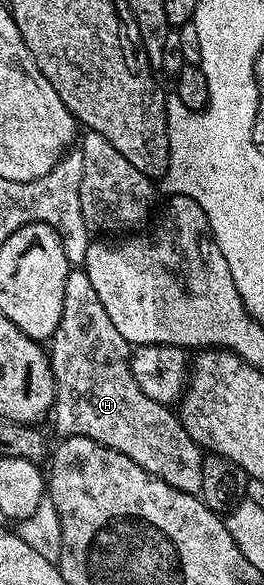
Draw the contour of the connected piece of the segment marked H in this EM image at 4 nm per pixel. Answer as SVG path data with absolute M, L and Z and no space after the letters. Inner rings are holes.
M72 268L65 280L65 304L61 308L61 324L57 324L55 334L49 340L49 357L51 371L55 381L55 404L53 419L63 438L85 436L89 440L97 440L97 444L111 446L117 452L129 456L145 472L161 479L165 484L177 488L186 494L199 494L203 483L201 468L205 457L204 451L180 426L174 409L161 405L157 400L149 400L145 392L141 392L137 380L133 380L131 371L132 347L117 332L113 320L105 313L105 307L93 289L89 276L81 268Z

